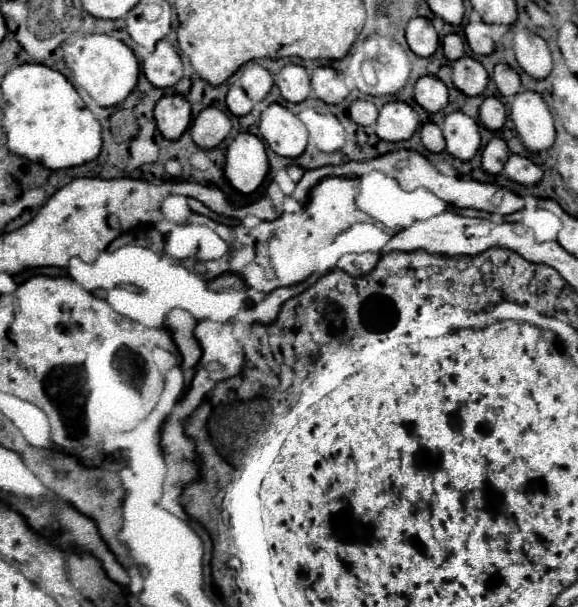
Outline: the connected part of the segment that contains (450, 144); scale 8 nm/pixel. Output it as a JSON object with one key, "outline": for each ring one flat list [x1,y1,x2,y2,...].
{"outline":[[453,112,443,122,443,138,447,142,447,152,457,160,471,160,479,146,481,136,473,118,463,112]]}

